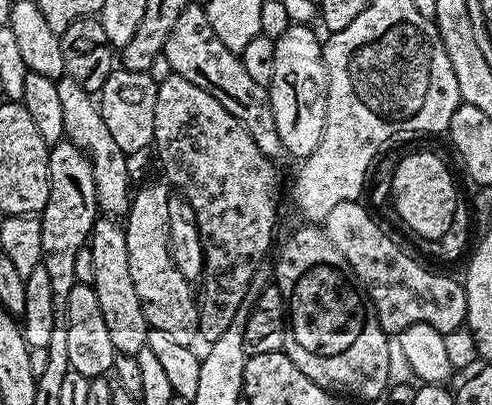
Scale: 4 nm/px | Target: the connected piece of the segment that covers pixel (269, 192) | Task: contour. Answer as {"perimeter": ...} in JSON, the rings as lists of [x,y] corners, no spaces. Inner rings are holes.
{"perimeter":[[[172,75],[159,84],[157,93],[157,114],[153,117],[155,141],[153,151],[159,154],[166,182],[176,192],[187,198],[195,214],[195,227],[203,242],[203,288],[198,288],[199,339],[209,345],[233,325],[237,309],[245,305],[253,277],[264,266],[263,258],[271,247],[271,234],[279,219],[279,171],[276,160],[269,158],[257,147],[257,141],[249,135],[249,129],[217,101],[205,89],[185,81],[185,77]]]}

